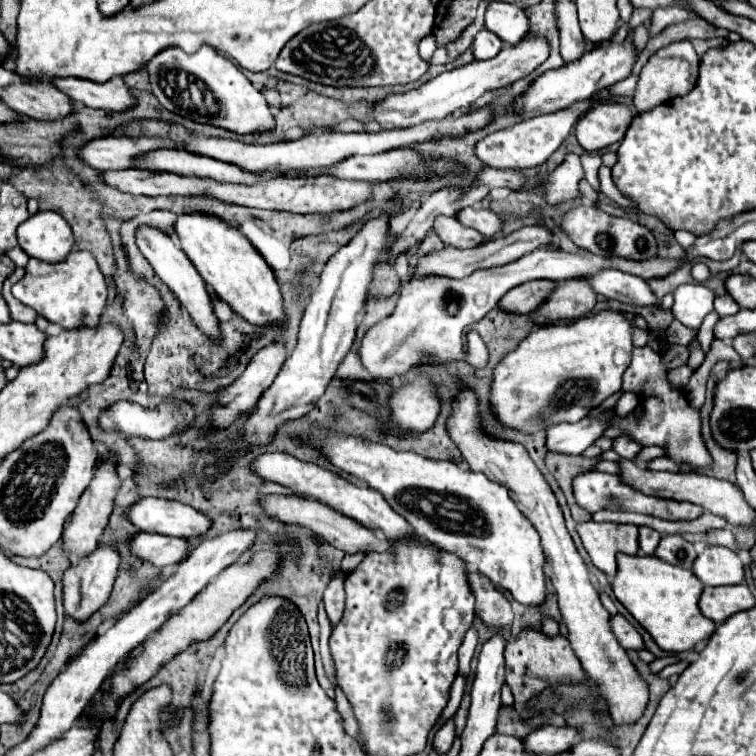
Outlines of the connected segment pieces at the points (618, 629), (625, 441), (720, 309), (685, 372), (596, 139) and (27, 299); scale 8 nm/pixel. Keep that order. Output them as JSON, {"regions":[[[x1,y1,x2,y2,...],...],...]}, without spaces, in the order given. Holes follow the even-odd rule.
{"regions":[[[622,614,610,616,610,628,612,628,616,640,622,644,622,648,628,648,628,650,644,648,640,634,634,630,634,626]],[[626,436,614,438,614,444,612,444,612,450,614,450,616,454,620,454,622,458,628,458,628,460,634,460,634,456,638,454,640,448,642,448,640,444,636,444,634,440,630,440,630,438,626,438]],[[724,294,724,296,718,296,714,300,714,310,718,312,720,318,724,318,724,316,730,316,730,314,736,314,740,310,740,306,728,294]],[[684,364,684,366,678,366,678,368,670,370,670,372,668,372,668,380,670,380,670,384,672,384,674,388,684,390,692,374,694,374,694,370,692,370,688,364]],[[600,102,576,124,576,138,588,152,620,142,632,122,632,110,622,102]],[[74,250,66,260,58,264,40,262,30,258,26,266,26,274,12,286,12,294,22,304,34,308,48,322,54,322,66,330,78,328,80,324,98,324,98,318,106,306,106,282,98,264,90,252],[82,318,82,322,80,322]]]}

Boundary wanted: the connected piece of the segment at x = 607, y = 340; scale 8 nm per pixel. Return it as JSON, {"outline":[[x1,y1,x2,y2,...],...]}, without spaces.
{"outline":[[600,312,582,318,574,324,558,324,532,330,514,352,510,352,494,370,492,404,502,424,522,430,526,434,546,430,558,422,578,422,590,408,600,406,606,398,616,394,622,384,622,374,632,360,632,334,630,322,620,312]]}

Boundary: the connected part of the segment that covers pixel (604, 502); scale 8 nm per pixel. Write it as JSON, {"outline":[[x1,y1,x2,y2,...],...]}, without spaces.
{"outline":[[584,472,584,474,578,474,574,478,574,482,572,482,572,490,574,490,576,502,582,508,586,508,588,512,622,508,622,510,630,510,630,512,658,516,658,518,664,518,664,520,694,520,694,518,698,518,704,512,700,506,694,506,690,502,674,502,674,500,662,500,662,498,646,496,646,494,642,494,642,492,622,484,616,474,604,474,604,472]]}

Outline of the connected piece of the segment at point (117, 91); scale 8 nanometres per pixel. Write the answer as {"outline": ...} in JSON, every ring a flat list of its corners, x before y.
{"outline":[[60,78,50,80,60,92,66,92,76,102,82,102,90,108,102,108,106,112,124,112,134,106,134,98,126,84,116,84,112,80,108,82,92,82,92,80,82,80,82,78]]}

